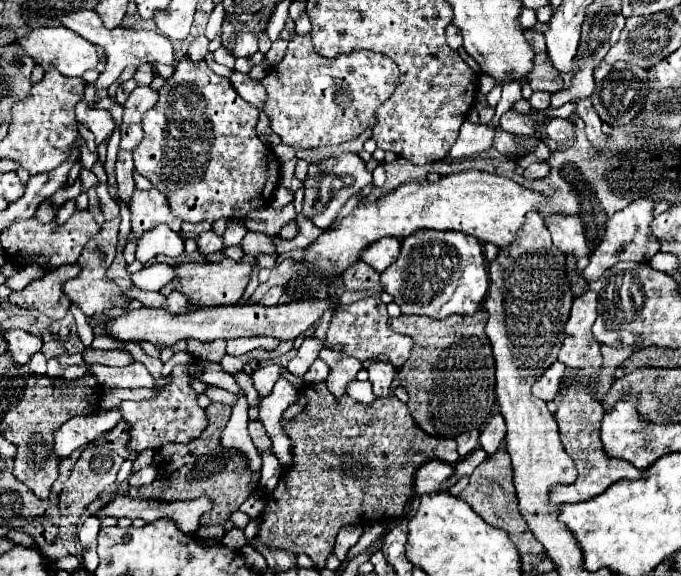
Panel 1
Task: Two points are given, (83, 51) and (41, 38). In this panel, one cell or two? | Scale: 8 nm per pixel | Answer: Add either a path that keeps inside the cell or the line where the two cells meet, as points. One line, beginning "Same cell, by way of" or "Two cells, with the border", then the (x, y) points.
Same cell, by way of (62, 40)

